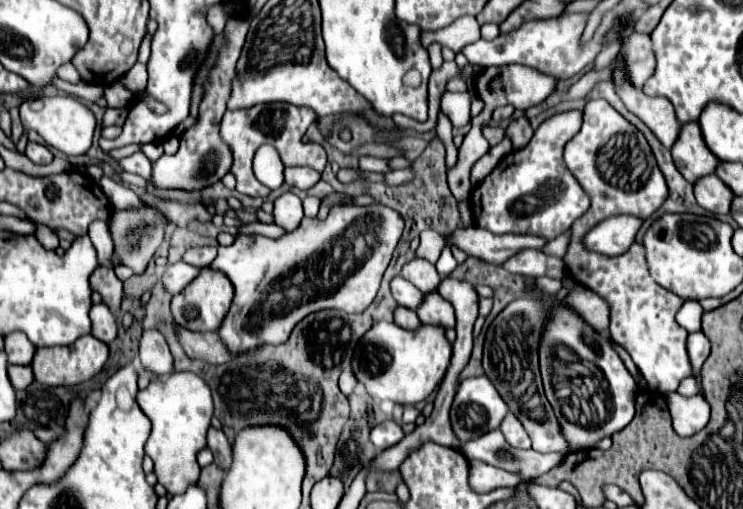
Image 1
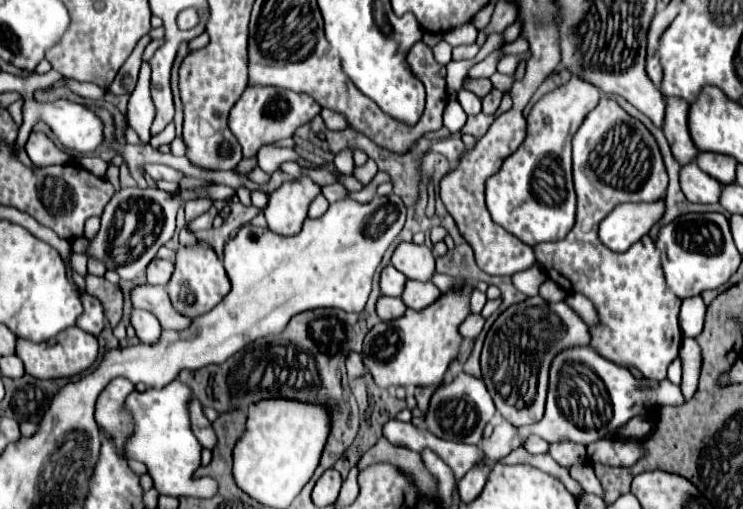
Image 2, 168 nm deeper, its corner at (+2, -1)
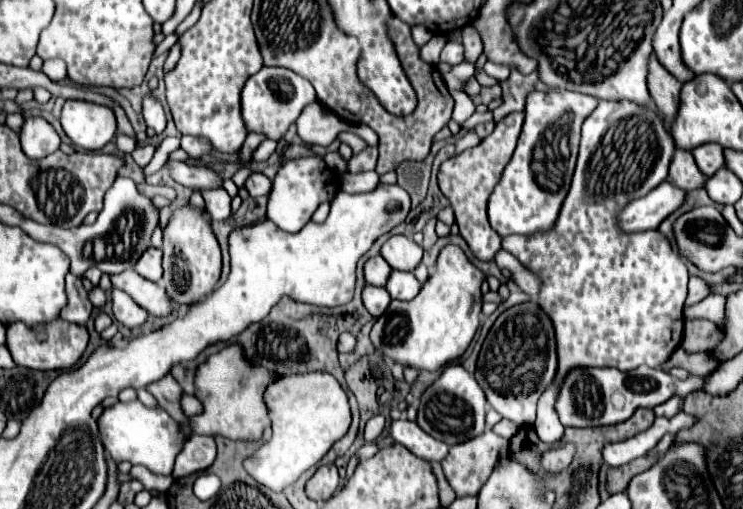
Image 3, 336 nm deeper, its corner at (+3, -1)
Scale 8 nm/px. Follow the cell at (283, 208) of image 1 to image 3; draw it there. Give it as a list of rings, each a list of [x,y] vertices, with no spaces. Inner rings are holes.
[[[302,157],[302,159],[290,159],[286,161],[274,183],[272,191],[268,195],[268,211],[266,217],[282,231],[286,233],[298,233],[312,217],[312,213],[318,209],[322,201],[330,201],[330,193],[326,189],[326,183],[332,183],[332,197],[334,197],[334,185],[338,191],[338,179],[332,175],[332,171],[326,167],[322,157]]]

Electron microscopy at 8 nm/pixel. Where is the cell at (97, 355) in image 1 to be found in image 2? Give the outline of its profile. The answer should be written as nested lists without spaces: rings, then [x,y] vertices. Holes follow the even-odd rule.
[[[71,327],[67,329],[67,333],[59,333],[59,337],[53,337],[51,341],[45,343],[31,343],[31,341],[17,339],[15,355],[23,361],[25,373],[39,379],[57,379],[57,377],[79,375],[81,371],[91,367],[93,361],[97,359],[97,351],[99,351],[97,339],[91,333],[85,333],[79,327]]]

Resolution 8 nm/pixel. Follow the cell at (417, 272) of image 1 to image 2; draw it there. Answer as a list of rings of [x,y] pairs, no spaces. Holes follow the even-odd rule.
[[[399,243],[393,251],[391,265],[409,279],[429,281],[435,273],[435,257],[429,247],[415,243]]]

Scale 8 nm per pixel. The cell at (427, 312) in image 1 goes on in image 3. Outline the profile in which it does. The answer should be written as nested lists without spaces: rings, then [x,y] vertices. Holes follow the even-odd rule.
[[[392,271],[390,281],[386,283],[386,291],[392,295],[392,299],[400,301],[412,301],[422,289],[422,283],[406,271]]]

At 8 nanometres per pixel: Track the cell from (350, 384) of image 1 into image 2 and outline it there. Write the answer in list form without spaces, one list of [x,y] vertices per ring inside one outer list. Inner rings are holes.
[[[349,353],[347,357],[347,371],[349,371],[349,377],[355,379],[359,375],[363,375],[363,355],[361,353]]]

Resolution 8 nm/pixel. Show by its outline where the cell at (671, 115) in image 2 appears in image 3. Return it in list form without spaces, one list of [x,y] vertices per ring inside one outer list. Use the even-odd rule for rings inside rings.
[[[652,55],[650,57],[648,91],[664,119],[672,121],[676,117],[678,107],[680,107],[680,89],[682,89],[682,83],[674,81],[674,77],[664,73],[662,65],[658,65],[658,61],[654,61],[654,55]]]

